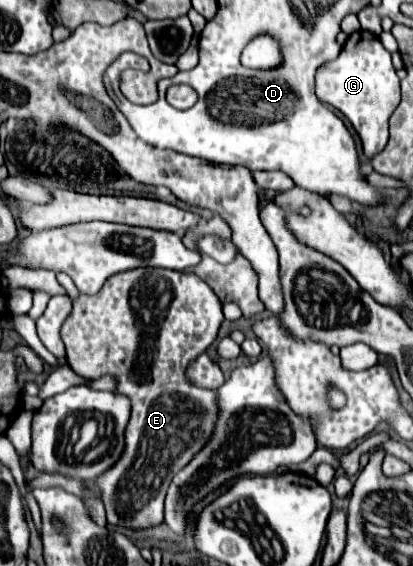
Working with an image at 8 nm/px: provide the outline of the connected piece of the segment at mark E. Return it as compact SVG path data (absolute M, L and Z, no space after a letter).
M134 268L128 272L118 272L104 282L96 296L78 294L78 298L72 300L72 312L60 328L68 364L86 380L96 380L104 374L116 376L116 392L126 394L132 400L132 416L126 428L126 450L108 472L96 478L96 484L102 490L108 524L148 528L164 522L164 496L172 476L184 468L188 460L200 452L200 448L204 448L204 440L208 440L214 432L216 390L204 390L196 388L196 384L188 384L186 370L188 364L192 364L192 360L196 360L196 356L200 356L206 346L214 342L222 320L222 304L204 280L192 272L176 272L166 268Z

